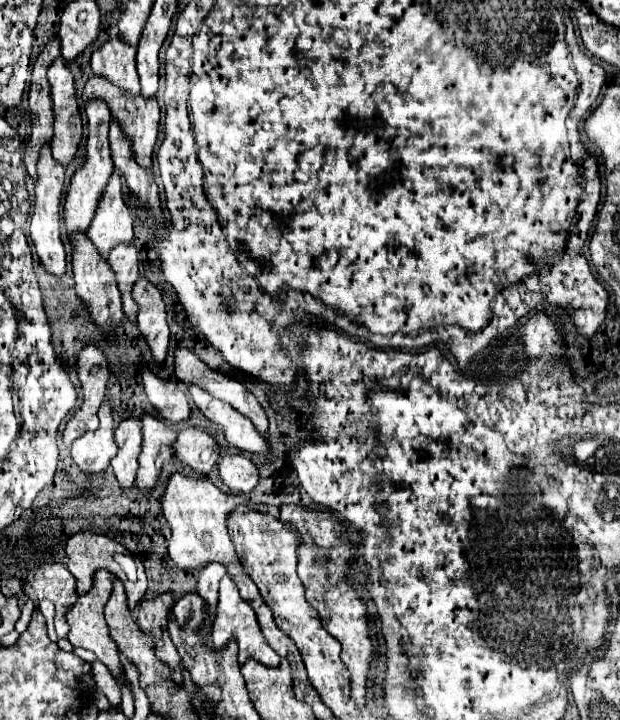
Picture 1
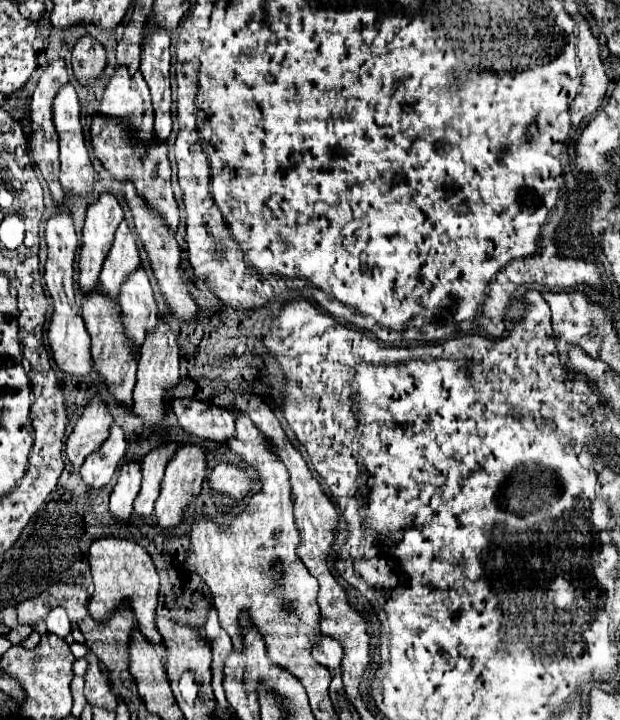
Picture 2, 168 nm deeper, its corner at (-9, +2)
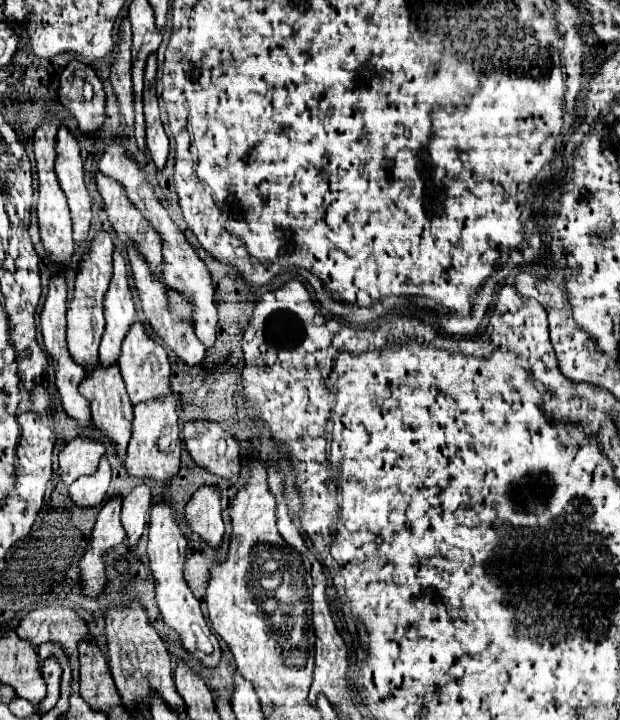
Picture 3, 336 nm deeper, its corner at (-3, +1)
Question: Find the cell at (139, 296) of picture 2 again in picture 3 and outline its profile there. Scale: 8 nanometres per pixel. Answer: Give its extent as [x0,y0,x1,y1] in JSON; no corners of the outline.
[118,321,172,405]

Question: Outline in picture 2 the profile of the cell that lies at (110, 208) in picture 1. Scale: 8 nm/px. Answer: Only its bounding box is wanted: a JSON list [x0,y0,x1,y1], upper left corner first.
[100,220,140,298]

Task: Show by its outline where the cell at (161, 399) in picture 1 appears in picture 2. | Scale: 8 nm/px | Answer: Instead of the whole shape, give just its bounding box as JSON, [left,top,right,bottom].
[170,398,234,442]

